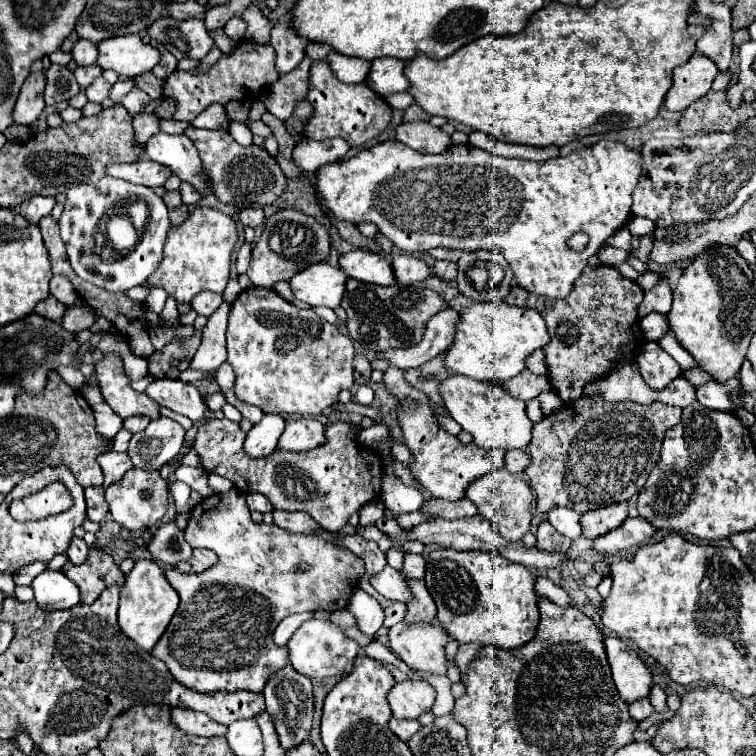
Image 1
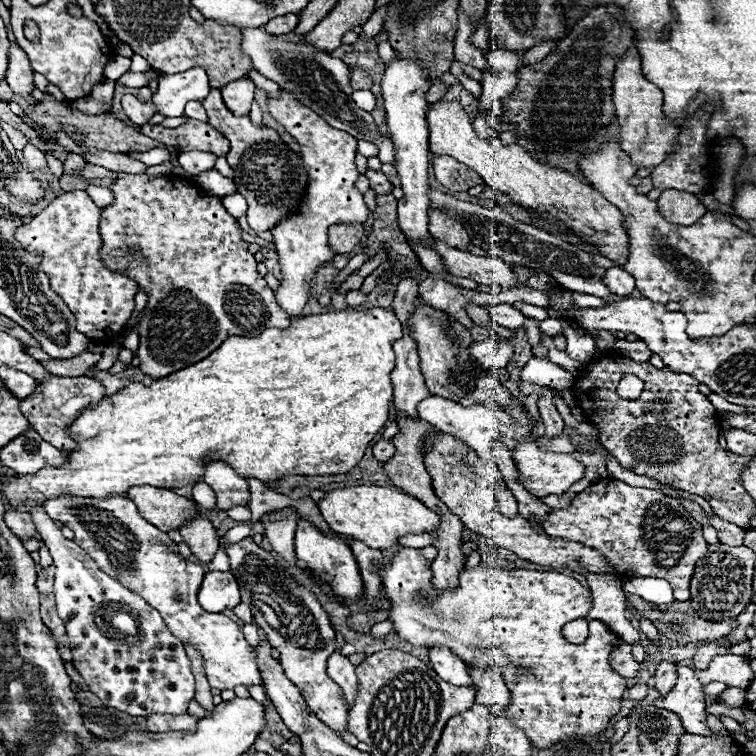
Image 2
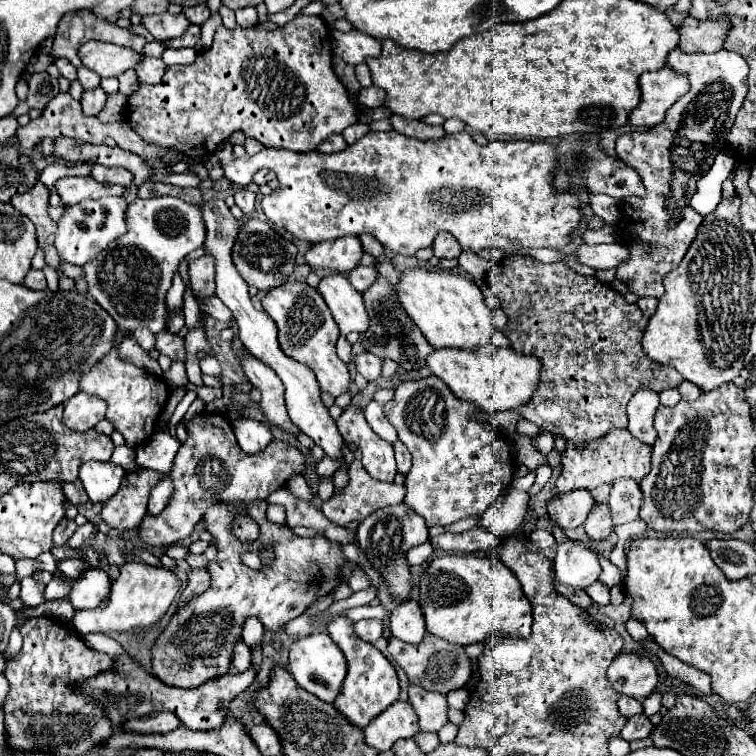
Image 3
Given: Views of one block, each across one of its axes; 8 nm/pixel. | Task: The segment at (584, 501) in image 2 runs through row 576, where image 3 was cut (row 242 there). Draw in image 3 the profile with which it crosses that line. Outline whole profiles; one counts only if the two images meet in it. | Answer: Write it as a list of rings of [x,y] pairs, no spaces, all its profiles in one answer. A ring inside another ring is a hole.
[[[674,48],[668,54],[668,66],[676,72],[686,72],[690,80],[690,92],[680,98],[668,112],[666,118],[644,132],[626,132],[616,140],[616,154],[622,162],[640,172],[648,196],[644,200],[632,198],[622,204],[622,220],[618,226],[624,244],[632,252],[628,264],[618,266],[618,280],[628,284],[628,290],[636,296],[660,298],[664,294],[664,276],[678,268],[688,246],[692,244],[702,216],[690,206],[690,196],[696,190],[696,180],[706,174],[714,162],[714,156],[722,146],[726,146],[726,134],[748,94],[748,64],[746,60],[730,50],[716,50],[712,54],[694,52],[686,54]],[[688,144],[702,144],[704,150],[680,150]],[[676,170],[692,174],[682,200],[672,200],[672,180]],[[642,238],[658,244],[652,254],[642,252]]]

